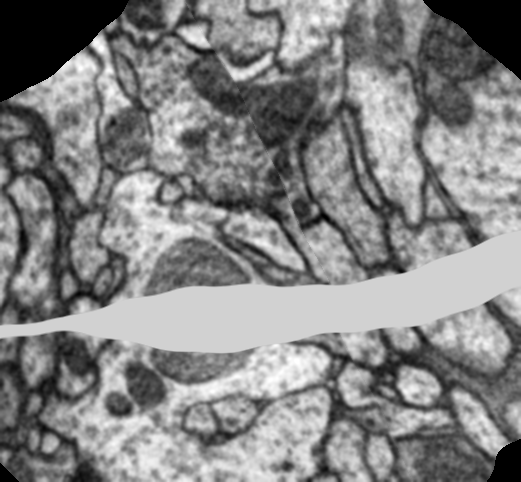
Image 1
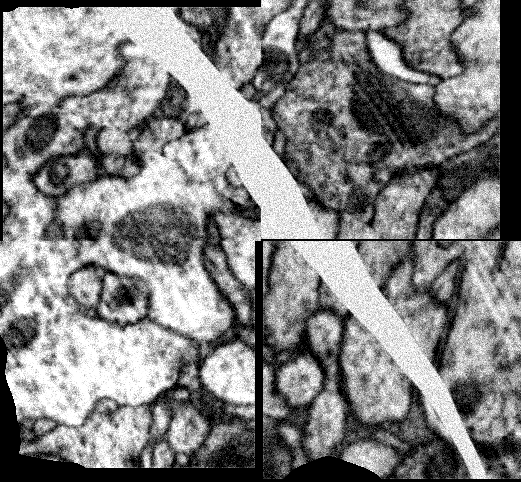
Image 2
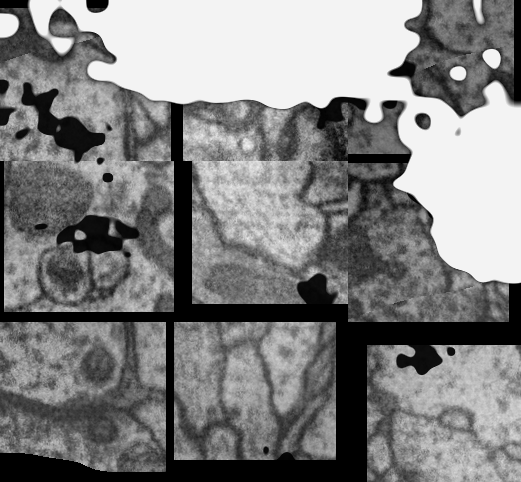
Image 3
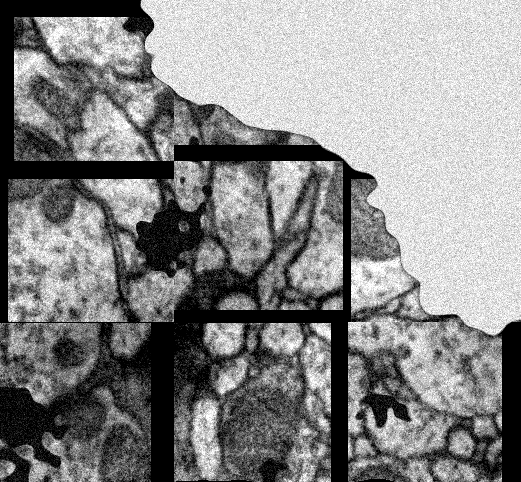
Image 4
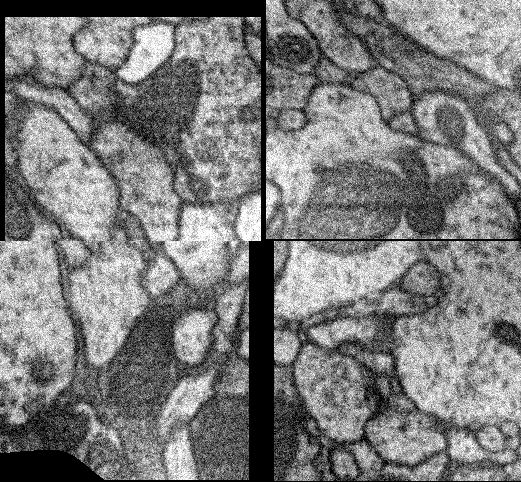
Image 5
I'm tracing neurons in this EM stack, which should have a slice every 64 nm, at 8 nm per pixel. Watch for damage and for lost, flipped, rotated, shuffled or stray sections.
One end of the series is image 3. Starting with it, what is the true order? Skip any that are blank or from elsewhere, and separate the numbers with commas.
3, 2, 1, 4, 5

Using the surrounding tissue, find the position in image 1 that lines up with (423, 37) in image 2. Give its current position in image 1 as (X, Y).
(229, 38)

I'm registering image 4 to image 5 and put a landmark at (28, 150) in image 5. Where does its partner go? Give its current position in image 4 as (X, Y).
(78, 126)

